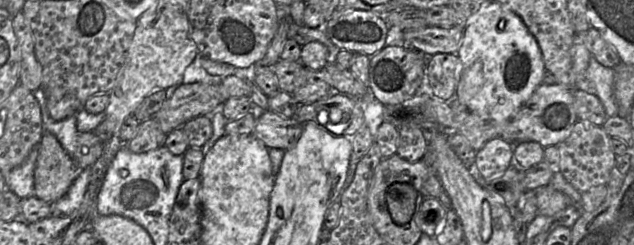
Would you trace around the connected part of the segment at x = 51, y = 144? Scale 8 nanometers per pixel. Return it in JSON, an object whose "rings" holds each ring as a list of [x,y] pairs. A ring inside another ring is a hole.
{"rings":[[[44,132],[35,165],[34,196],[47,203],[55,203],[67,193],[79,171],[58,139]]]}

